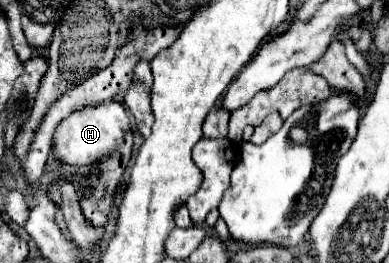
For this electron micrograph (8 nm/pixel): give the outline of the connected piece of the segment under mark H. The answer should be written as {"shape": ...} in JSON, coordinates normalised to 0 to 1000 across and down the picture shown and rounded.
{"shape":[[[272,384],[247,407],[216,407],[149,468],[134,521],[134,589],[154,627],[221,635],[257,612],[267,589],[288,589],[329,498],[334,452],[324,437],[324,414],[303,384]]]}

